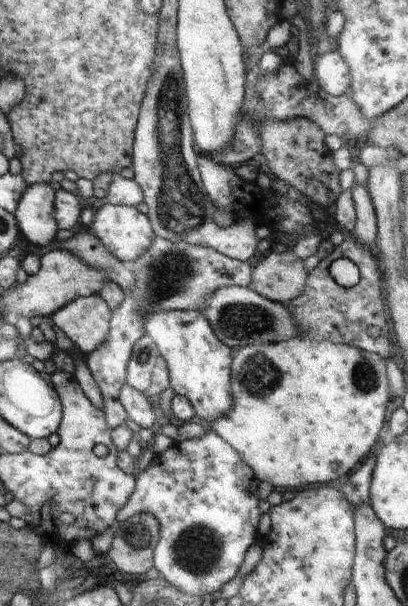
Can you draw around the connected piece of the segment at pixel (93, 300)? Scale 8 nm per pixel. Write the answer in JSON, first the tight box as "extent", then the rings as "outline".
{"extent":[52,293,113,356],"outline":[[[101,293],[93,296],[78,298],[75,302],[64,306],[57,314],[52,316],[55,324],[65,330],[67,336],[74,340],[81,350],[83,356],[95,352],[111,334],[113,308],[103,298]]]}

